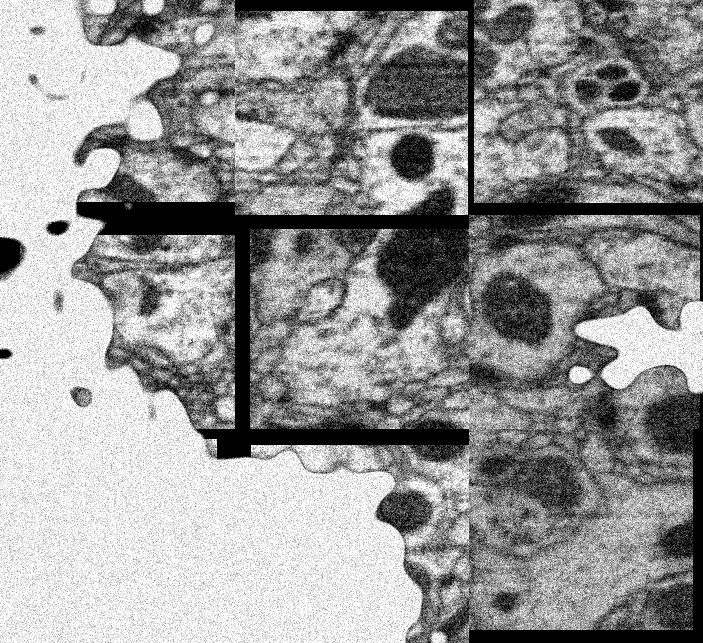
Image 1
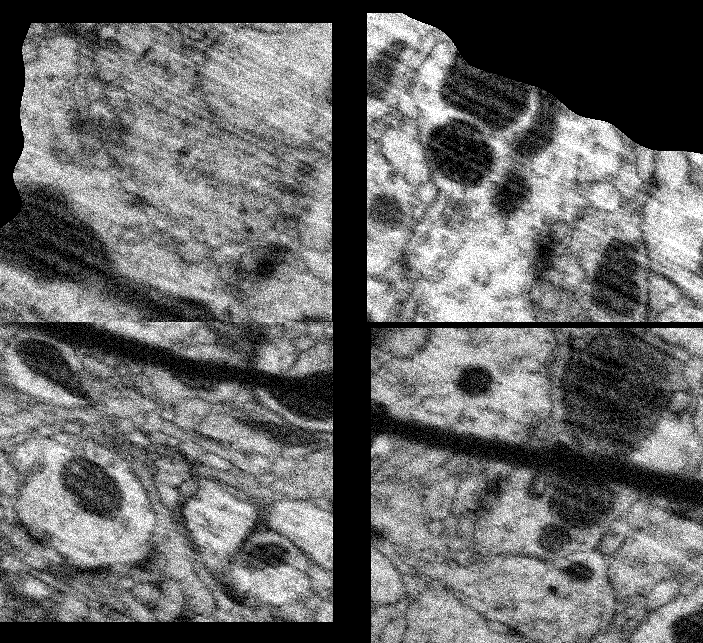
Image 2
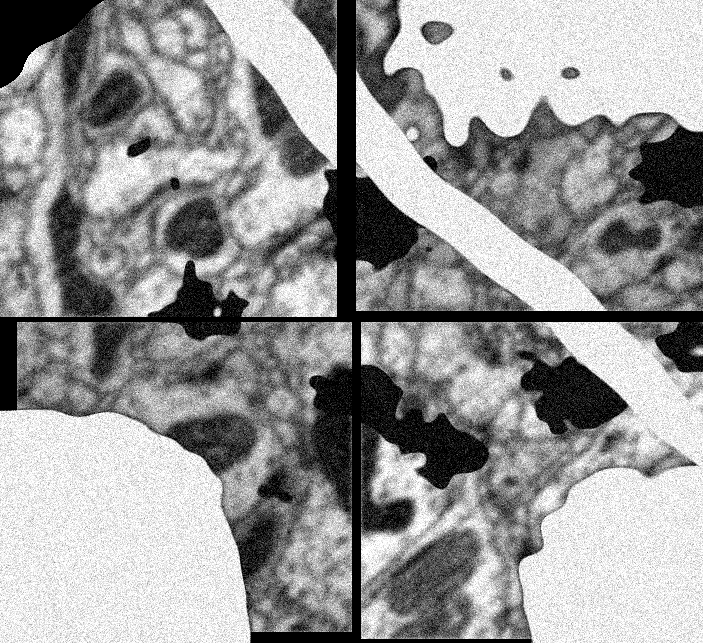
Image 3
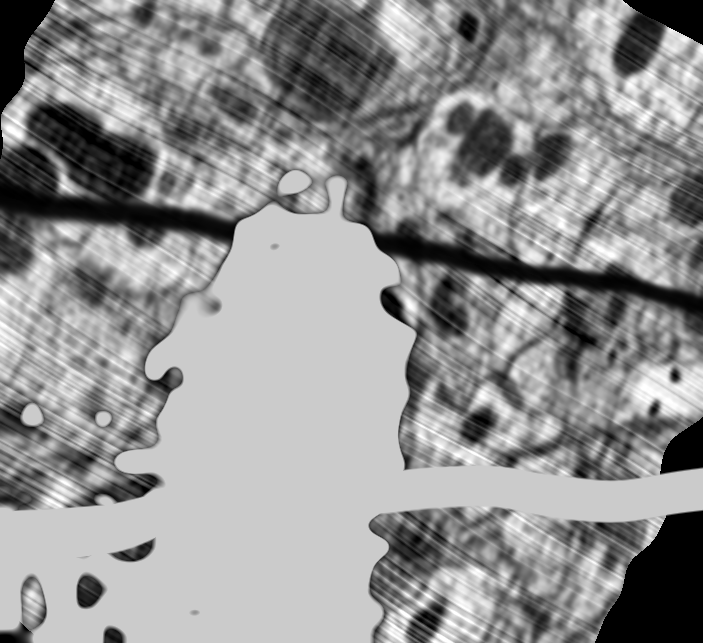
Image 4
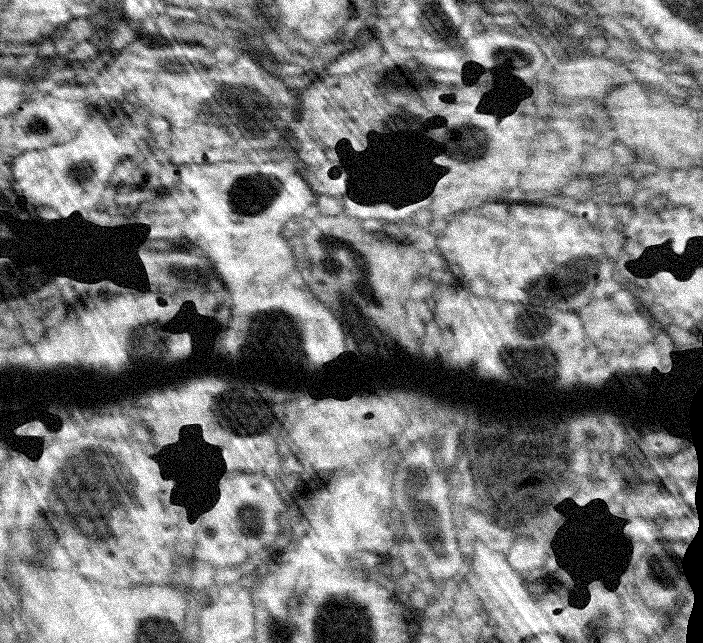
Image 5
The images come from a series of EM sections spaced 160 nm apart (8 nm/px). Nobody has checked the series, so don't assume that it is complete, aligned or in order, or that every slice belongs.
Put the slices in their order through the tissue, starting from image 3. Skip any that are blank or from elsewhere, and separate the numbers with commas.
3, 1, 5, 4, 2

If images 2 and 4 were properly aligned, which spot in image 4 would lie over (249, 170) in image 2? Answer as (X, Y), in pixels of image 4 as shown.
(72, 345)

